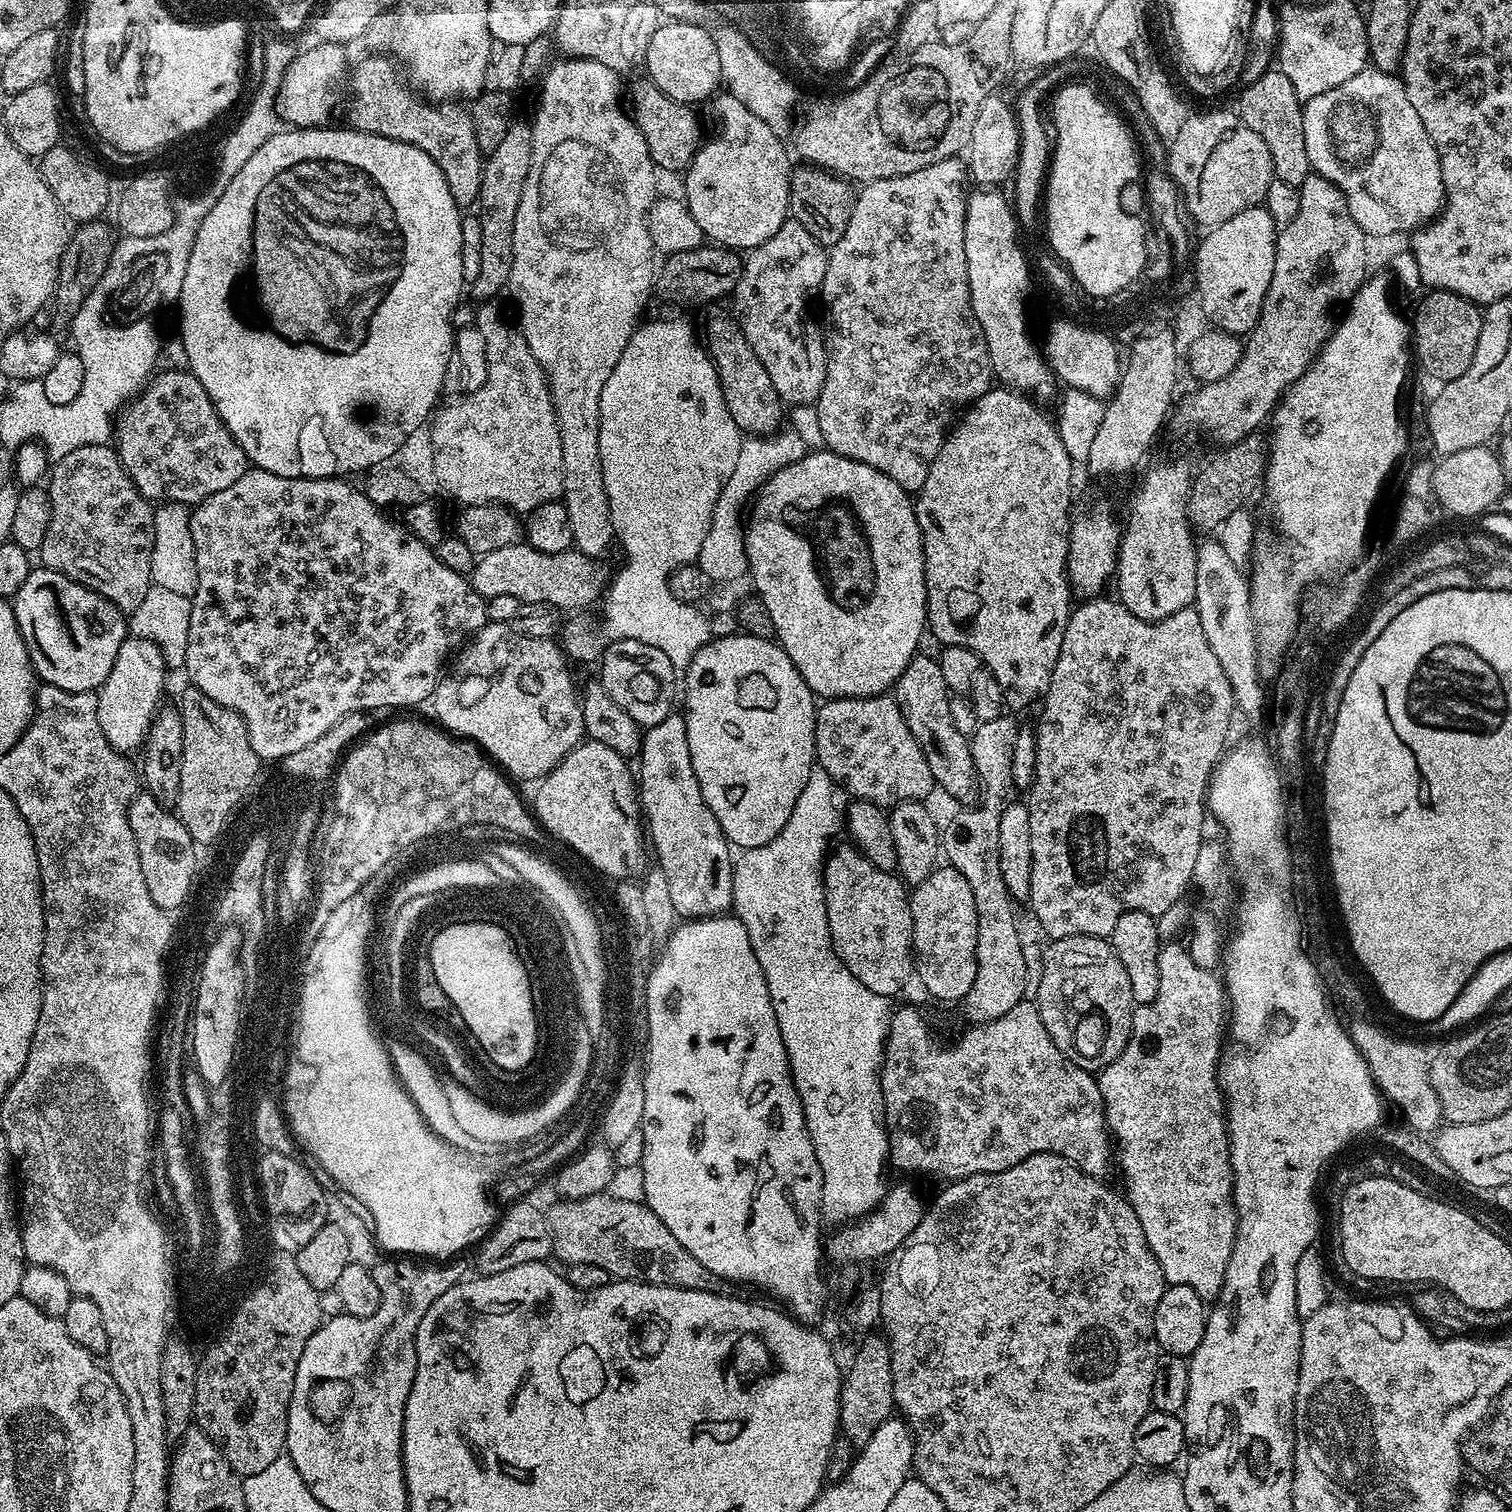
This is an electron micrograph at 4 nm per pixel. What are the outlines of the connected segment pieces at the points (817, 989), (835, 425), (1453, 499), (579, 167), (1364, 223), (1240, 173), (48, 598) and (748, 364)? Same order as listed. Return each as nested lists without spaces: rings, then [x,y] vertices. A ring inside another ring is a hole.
[[[818,766],[810,770],[810,778],[806,778],[806,786],[802,786],[802,794],[798,794],[798,802],[794,802],[794,810],[790,810],[790,818],[786,818],[786,826],[766,842],[766,846],[745,848],[735,857],[732,865],[732,906],[731,911],[746,926],[746,934],[750,934],[750,946],[754,946],[754,958],[758,958],[758,966],[762,966],[762,974],[766,978],[766,990],[770,990],[770,1002],[774,1002],[774,1014],[778,1018],[778,1030],[782,1034],[782,1042],[786,1046],[786,1054],[792,1071],[792,1081],[798,1090],[798,1098],[804,1107],[806,1130],[810,1130],[810,1142],[814,1142],[814,1154],[818,1158],[818,1166],[822,1170],[822,1194],[820,1195],[820,1211],[825,1221],[833,1220],[833,1225],[840,1226],[845,1222],[855,1222],[860,1217],[871,1212],[879,1204],[886,1191],[884,1184],[884,1164],[889,1163],[888,1129],[884,1122],[884,1099],[880,1089],[880,1065],[884,1062],[884,1041],[888,1038],[888,1022],[890,1019],[889,997],[874,994],[874,990],[866,990],[850,970],[838,958],[830,938],[830,922],[826,918],[826,898],[824,897],[824,861],[830,855],[832,835],[836,827],[841,827],[842,812],[836,809],[837,785],[832,783],[830,774]]]
[[[951,156],[942,162],[934,162],[934,166],[914,170],[914,174],[902,174],[898,178],[882,178],[878,182],[863,185],[855,193],[850,222],[846,222],[846,234],[842,234],[842,238],[838,238],[838,242],[831,245],[827,253],[825,277],[822,278],[818,291],[819,299],[824,299],[824,308],[828,311],[828,329],[825,327],[822,332],[825,348],[825,381],[822,382],[820,396],[814,401],[816,424],[820,427],[821,438],[824,439],[823,447],[854,462],[874,466],[874,470],[886,474],[886,478],[894,478],[894,482],[898,482],[898,486],[902,486],[902,490],[910,494],[919,493],[920,487],[926,482],[926,474],[930,474],[930,466],[944,444],[944,437],[957,413],[967,409],[972,401],[986,394],[994,384],[986,334],[982,334],[982,326],[972,309],[968,285],[966,210],[969,193],[964,192],[964,183],[969,183],[969,180],[965,161]]]
[[[1479,444],[1470,450],[1458,450],[1458,454],[1443,457],[1437,468],[1430,472],[1430,483],[1436,500],[1452,516],[1480,516],[1487,508],[1501,503],[1506,481],[1500,465],[1500,457],[1491,447]]]
[[[561,59],[553,63],[545,71],[540,88],[540,105],[536,108],[536,120],[531,121],[532,137],[534,138],[534,158],[530,158],[530,174],[526,174],[526,186],[522,190],[522,202],[518,202],[518,218],[514,218],[514,266],[510,270],[508,279],[507,295],[512,295],[516,303],[516,312],[520,315],[518,330],[524,336],[526,346],[530,346],[530,354],[544,371],[544,377],[548,379],[548,391],[552,393],[552,405],[556,411],[558,422],[558,434],[562,442],[562,503],[566,506],[566,514],[570,514],[570,534],[576,551],[581,554],[600,558],[600,555],[608,548],[608,543],[613,543],[614,533],[610,522],[610,502],[606,498],[606,486],[602,482],[602,458],[598,438],[600,437],[600,399],[602,398],[602,386],[606,378],[618,366],[618,358],[622,358],[622,350],[626,350],[626,342],[630,342],[632,333],[641,323],[640,315],[648,304],[647,292],[654,288],[654,266],[652,270],[652,256],[654,249],[651,236],[646,226],[647,214],[658,197],[656,191],[656,176],[658,169],[650,158],[650,150],[646,146],[646,138],[638,130],[636,121],[620,105],[622,100],[622,88],[620,92],[621,73],[610,70],[610,66],[602,66],[602,62],[593,60]]]
[[[1373,66],[1363,68],[1354,78],[1342,82],[1342,86],[1334,86],[1334,90],[1326,90],[1326,94],[1318,94],[1314,98],[1305,101],[1302,114],[1302,134],[1306,138],[1306,158],[1310,158],[1310,166],[1315,175],[1326,178],[1342,190],[1346,198],[1346,206],[1363,230],[1365,237],[1372,236],[1396,236],[1399,232],[1411,233],[1417,228],[1423,228],[1425,224],[1436,219],[1444,207],[1444,183],[1442,182],[1442,170],[1438,162],[1438,150],[1434,150],[1434,142],[1430,142],[1430,134],[1426,134],[1426,126],[1422,126],[1422,118],[1418,118],[1418,110],[1410,106],[1410,98],[1406,98],[1404,82],[1399,75],[1382,72]]]
[[[1202,111],[1200,119],[1188,121],[1184,131],[1173,148],[1172,162],[1166,171],[1179,188],[1183,207],[1201,224],[1201,229],[1216,228],[1222,222],[1230,222],[1234,214],[1242,214],[1242,210],[1250,210],[1263,205],[1264,195],[1273,180],[1270,150],[1266,150],[1266,142],[1240,120],[1235,111],[1210,112]]]
[[[43,566],[33,567],[28,573],[26,582],[22,582],[22,586],[16,591],[11,606],[16,615],[18,630],[26,642],[32,671],[43,683],[53,684],[67,692],[99,690],[114,666],[114,658],[118,658],[118,650],[122,650],[122,642],[130,635],[129,621],[125,613],[118,606],[114,606],[114,602],[74,582],[70,577]]]
[[[731,315],[709,318],[706,351],[720,379],[726,410],[730,410],[730,418],[734,418],[741,433],[752,436],[770,436],[775,433],[781,427],[780,419],[784,416],[785,405],[775,392],[774,384],[770,382],[770,376],[766,374],[758,355],[754,354],[746,335]]]

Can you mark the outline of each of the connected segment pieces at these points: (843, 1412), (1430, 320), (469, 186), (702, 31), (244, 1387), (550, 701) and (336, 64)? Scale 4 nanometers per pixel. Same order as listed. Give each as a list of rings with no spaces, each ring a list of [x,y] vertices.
[[[878,1334],[865,1335],[860,1340],[860,1349],[853,1354],[852,1365],[846,1368],[840,1381],[840,1432],[855,1446],[870,1442],[874,1430],[878,1430],[878,1426],[882,1426],[882,1422],[889,1419],[894,1412],[894,1382],[890,1370],[888,1341],[883,1335],[876,1335]]]
[[[1441,288],[1429,291],[1427,295],[1428,297],[1417,306],[1412,324],[1410,320],[1410,340],[1414,345],[1415,363],[1417,360],[1434,379],[1440,380],[1439,382],[1462,378],[1462,374],[1470,370],[1470,362],[1474,362],[1474,350],[1478,350],[1478,334],[1482,334],[1484,321],[1481,305]]]
[[[368,56],[357,68],[355,65],[350,76],[352,101],[348,104],[347,123],[358,132],[378,134],[382,138],[394,138],[394,142],[406,142],[410,146],[418,146],[418,150],[430,154],[430,158],[438,162],[438,170],[442,170],[446,186],[450,186],[450,194],[454,194],[454,202],[461,206],[475,205],[480,198],[486,156],[480,151],[478,138],[474,138],[471,111],[460,102],[433,102],[414,90],[402,72],[401,76],[395,62],[387,60],[384,56]]]
[[[682,20],[661,23],[654,30],[654,38],[650,38],[650,46],[646,46],[646,58],[643,62],[643,67],[648,68],[647,79],[652,80],[654,86],[662,90],[662,94],[689,106],[699,105],[699,100],[707,101],[717,91],[715,88],[720,88],[722,84],[718,46],[709,29],[703,26],[700,22],[688,23]]]
[[[289,1258],[276,1260],[273,1275],[259,1292],[240,1309],[231,1331],[221,1343],[208,1353],[200,1372],[199,1391],[195,1394],[195,1427],[202,1429],[220,1448],[220,1453],[240,1477],[253,1476],[266,1470],[274,1458],[286,1448],[288,1407],[294,1390],[294,1374],[298,1358],[306,1350],[306,1342],[320,1328],[322,1315],[319,1310],[320,1293],[298,1270],[298,1262]]]
[[[489,622],[459,649],[458,655],[451,661],[451,664],[453,663],[452,673],[450,673],[449,676],[448,673],[441,675],[440,682],[436,685],[436,690],[430,697],[430,705],[432,704],[433,710],[436,711],[437,718],[441,720],[439,723],[443,725],[449,733],[455,734],[460,738],[467,738],[471,740],[473,744],[483,749],[509,777],[517,778],[516,776],[521,776],[524,780],[533,780],[533,782],[539,781],[548,775],[550,769],[554,766],[558,766],[558,762],[562,762],[562,758],[566,758],[566,754],[570,754],[570,750],[574,750],[576,745],[585,739],[586,733],[584,731],[584,723],[582,722],[582,710],[580,709],[578,688],[572,685],[572,672],[568,669],[570,660],[565,653],[565,657],[560,653],[560,648],[556,643],[557,641],[555,639],[543,640],[542,638],[526,638],[526,634],[518,634],[512,628],[511,623],[493,624]]]
[[[317,43],[317,48],[305,47],[286,70],[287,84],[280,90],[279,119],[293,128],[318,128],[329,123],[340,98],[340,87],[345,87],[350,76],[345,45]]]

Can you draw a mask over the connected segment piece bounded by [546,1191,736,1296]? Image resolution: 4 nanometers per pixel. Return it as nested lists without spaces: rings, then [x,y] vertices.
[[[603,1191],[577,1200],[560,1198],[552,1209],[547,1209],[555,1259],[564,1260],[565,1265],[590,1262],[590,1266],[602,1266],[609,1277],[617,1280],[673,1285],[720,1296],[735,1293],[735,1285],[702,1266],[702,1262],[690,1254],[674,1234],[670,1234],[666,1224],[647,1204],[623,1195],[608,1195],[607,1191]]]

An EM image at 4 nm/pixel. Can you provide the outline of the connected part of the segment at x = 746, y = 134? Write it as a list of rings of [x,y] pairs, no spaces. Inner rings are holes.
[[[729,94],[719,96],[720,95],[717,95],[715,99],[711,101],[711,104],[713,103],[712,120],[716,123],[716,133],[714,133],[709,140],[707,137],[707,139],[701,143],[700,149],[696,151],[696,156],[688,163],[687,169],[682,176],[682,179],[684,179],[684,193],[682,193],[682,199],[687,204],[690,214],[693,215],[703,235],[707,237],[713,245],[721,245],[731,250],[741,250],[740,248],[744,248],[743,250],[751,250],[763,244],[768,239],[773,238],[774,234],[777,234],[779,228],[782,226],[784,220],[789,219],[788,181],[790,179],[790,163],[788,164],[788,152],[784,149],[784,140],[781,139],[766,122],[760,120],[760,118],[752,114],[746,106],[738,102],[738,99]]]

